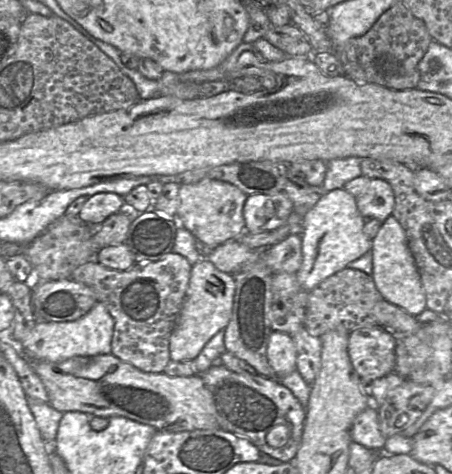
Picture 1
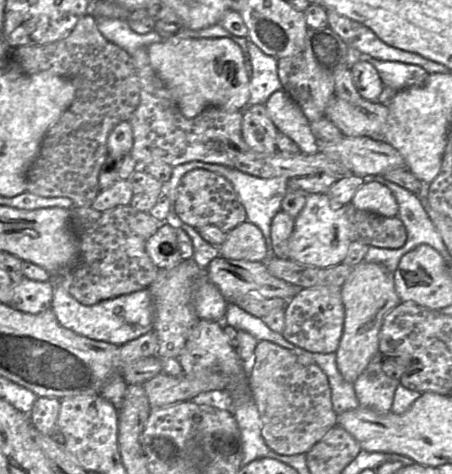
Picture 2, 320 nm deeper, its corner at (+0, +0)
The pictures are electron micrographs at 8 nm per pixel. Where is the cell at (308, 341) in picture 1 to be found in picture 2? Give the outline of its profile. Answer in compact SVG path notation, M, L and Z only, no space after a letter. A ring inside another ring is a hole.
M339 286L303 288L287 301L281 334L294 346L311 353L335 353L343 332L345 309Z

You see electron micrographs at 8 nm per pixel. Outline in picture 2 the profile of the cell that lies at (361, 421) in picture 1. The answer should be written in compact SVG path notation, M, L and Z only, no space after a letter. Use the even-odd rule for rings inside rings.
M378 351L353 383L359 406L378 413L391 411L395 390L400 384L398 379L390 378L382 371L383 359L383 354Z

